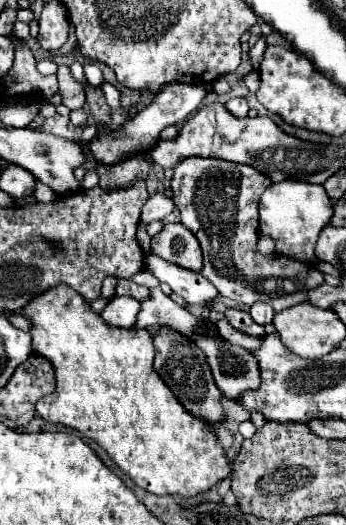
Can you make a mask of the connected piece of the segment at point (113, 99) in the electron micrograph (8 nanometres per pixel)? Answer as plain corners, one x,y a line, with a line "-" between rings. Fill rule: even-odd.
103,83
101,89
105,91
105,99
107,99
107,105
111,107
111,111
117,111
121,107
121,103
119,103
119,91
111,83

